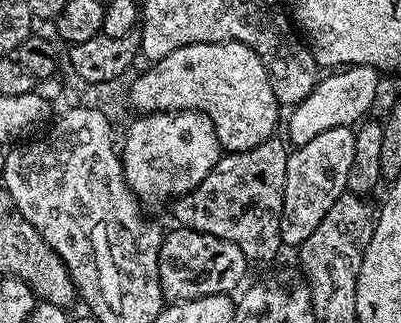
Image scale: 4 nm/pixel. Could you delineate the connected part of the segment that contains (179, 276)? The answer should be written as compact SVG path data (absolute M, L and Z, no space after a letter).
M178 226L172 227L172 232L168 231L163 237L161 242L161 250L159 251L159 257L157 258L157 274L159 275L159 281L161 282L161 290L163 291L164 301L173 304L182 304L185 300L196 300L197 298L205 298L206 296L225 296L234 293L234 288L242 282L247 276L247 267L249 267L249 261L245 254L241 254L241 250L233 242L229 242L225 238L217 238L213 234L205 234L204 232L198 232L192 228L181 228Z

